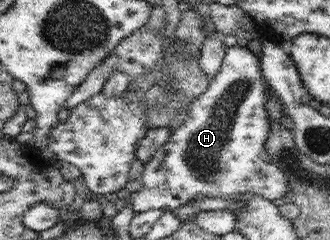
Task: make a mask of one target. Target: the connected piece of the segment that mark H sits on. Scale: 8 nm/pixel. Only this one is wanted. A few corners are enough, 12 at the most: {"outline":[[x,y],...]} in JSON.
{"outline":[[226,48],[189,119],[144,164],[133,212],[288,181],[265,148],[260,57]]}

